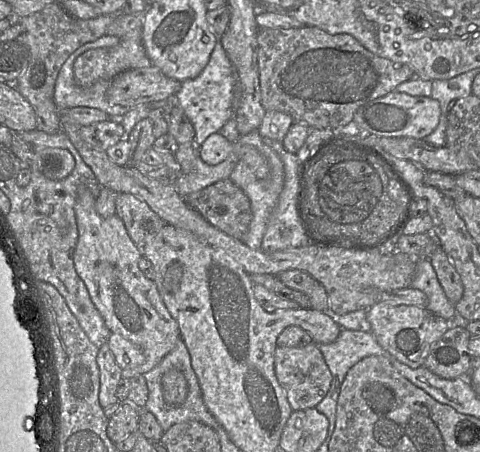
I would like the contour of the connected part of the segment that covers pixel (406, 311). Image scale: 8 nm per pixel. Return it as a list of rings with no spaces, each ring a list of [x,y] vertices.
[[[387,302],[375,303],[368,308],[367,320],[371,325],[371,333],[380,346],[412,369],[424,365],[433,344],[449,329],[447,320],[426,307],[393,305]]]

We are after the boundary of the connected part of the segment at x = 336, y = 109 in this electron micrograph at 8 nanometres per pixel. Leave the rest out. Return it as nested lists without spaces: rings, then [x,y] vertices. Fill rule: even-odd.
[[[312,26],[300,28],[267,28],[259,29],[257,33],[257,62],[261,90],[261,103],[266,111],[277,111],[288,114],[294,122],[305,124],[310,129],[340,129],[347,126],[354,118],[356,111],[369,101],[383,97],[395,91],[395,88],[415,77],[411,67],[403,63],[394,63],[389,59],[380,57],[366,49],[358,40],[349,34],[329,34],[322,29]]]

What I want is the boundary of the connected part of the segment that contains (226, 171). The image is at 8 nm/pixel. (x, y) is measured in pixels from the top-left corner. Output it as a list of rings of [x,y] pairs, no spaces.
[[[233,153],[219,164],[208,165],[197,156],[194,169],[191,172],[181,174],[177,178],[175,182],[176,190],[182,198],[185,198],[190,193],[228,179],[239,160],[239,156]]]

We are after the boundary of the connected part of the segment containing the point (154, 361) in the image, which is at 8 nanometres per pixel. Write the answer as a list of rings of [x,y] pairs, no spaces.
[[[80,185],[74,206],[78,241],[74,251],[74,265],[77,274],[85,283],[92,302],[101,313],[111,333],[118,333],[138,347],[145,356],[141,365],[124,369],[122,378],[132,379],[153,369],[177,344],[181,338],[178,322],[171,316],[155,282],[147,278],[139,268],[142,252],[131,239],[124,222],[116,214],[103,218],[95,209],[97,196],[89,186]]]

